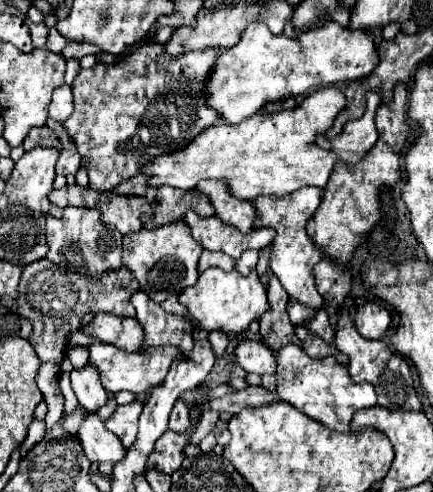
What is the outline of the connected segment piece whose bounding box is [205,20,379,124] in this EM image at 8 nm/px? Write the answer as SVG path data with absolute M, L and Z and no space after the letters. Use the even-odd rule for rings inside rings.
M251 22L245 32L241 34L241 40L237 46L227 48L215 64L213 76L205 88L209 96L209 104L213 104L215 110L221 112L221 116L229 124L237 124L249 116L253 116L261 106L269 102L279 102L285 98L301 98L311 94L313 90L337 84L337 82L351 82L367 78L379 64L379 56L375 50L373 34L371 30L349 30L343 28L339 22L327 22L321 28L311 28L309 32L301 34L299 38L287 38L285 34L275 36L265 22Z

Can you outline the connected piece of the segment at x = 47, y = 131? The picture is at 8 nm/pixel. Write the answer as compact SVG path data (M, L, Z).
M35 126L35 128L31 128L29 134L27 134L27 138L23 140L23 148L25 148L25 150L35 148L37 144L55 146L57 150L61 150L61 142L59 142L57 134L55 134L49 126Z

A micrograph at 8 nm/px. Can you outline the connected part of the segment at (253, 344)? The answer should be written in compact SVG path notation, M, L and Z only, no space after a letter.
M245 338L239 340L235 348L235 356L245 372L273 374L277 368L277 360L269 352L269 348L257 340L245 340Z

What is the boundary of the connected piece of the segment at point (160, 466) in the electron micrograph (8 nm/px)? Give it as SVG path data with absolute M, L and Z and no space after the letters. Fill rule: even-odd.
M191 406L189 410L191 414L191 426L187 432L179 434L173 430L165 430L165 434L155 442L153 452L147 458L147 470L157 470L163 474L173 474L181 462L185 460L185 446L189 444L189 438L201 418L201 408L199 406Z

